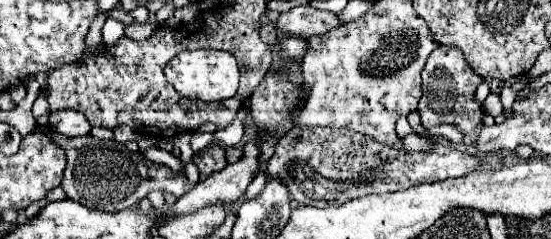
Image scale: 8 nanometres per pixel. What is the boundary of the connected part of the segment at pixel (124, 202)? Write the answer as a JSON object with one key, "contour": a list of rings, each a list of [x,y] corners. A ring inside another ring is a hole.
{"contour":[[[50,131],[48,137],[64,149],[68,161],[60,187],[66,191],[68,199],[82,203],[88,209],[100,209],[108,213],[130,207],[138,209],[140,201],[154,189],[180,197],[192,187],[192,183],[184,175],[182,181],[178,181],[166,165],[152,163],[140,151],[132,153],[126,149],[124,143],[116,143],[114,139],[100,141],[92,135],[70,139],[70,137],[62,137],[58,131]]]}

